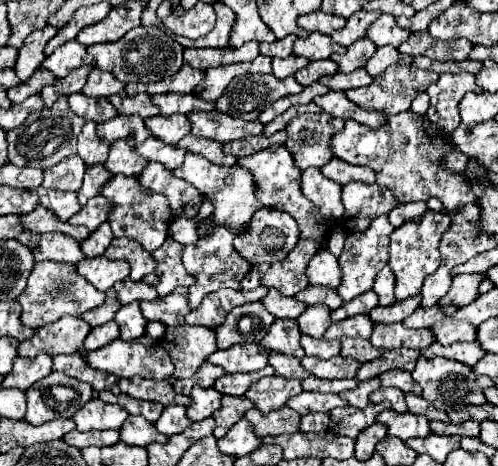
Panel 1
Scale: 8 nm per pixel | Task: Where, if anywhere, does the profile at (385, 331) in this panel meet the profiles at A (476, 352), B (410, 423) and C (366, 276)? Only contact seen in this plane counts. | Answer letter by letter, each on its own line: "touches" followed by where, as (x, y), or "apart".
A: touches (427, 347)
B: apart
C: apart

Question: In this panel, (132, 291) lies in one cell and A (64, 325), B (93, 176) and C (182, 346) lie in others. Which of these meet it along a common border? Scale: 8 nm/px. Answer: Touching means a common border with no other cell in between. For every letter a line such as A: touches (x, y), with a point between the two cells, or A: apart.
A: apart
B: apart
C: apart

